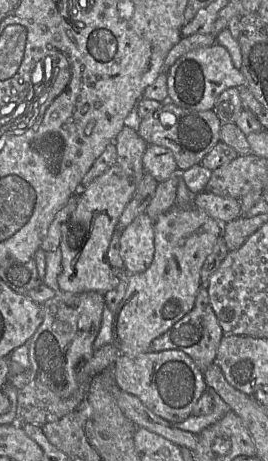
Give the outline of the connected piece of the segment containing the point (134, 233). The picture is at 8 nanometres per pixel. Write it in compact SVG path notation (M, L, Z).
M146 212L137 215L121 232L120 254L129 274L145 271L155 253L154 221Z

